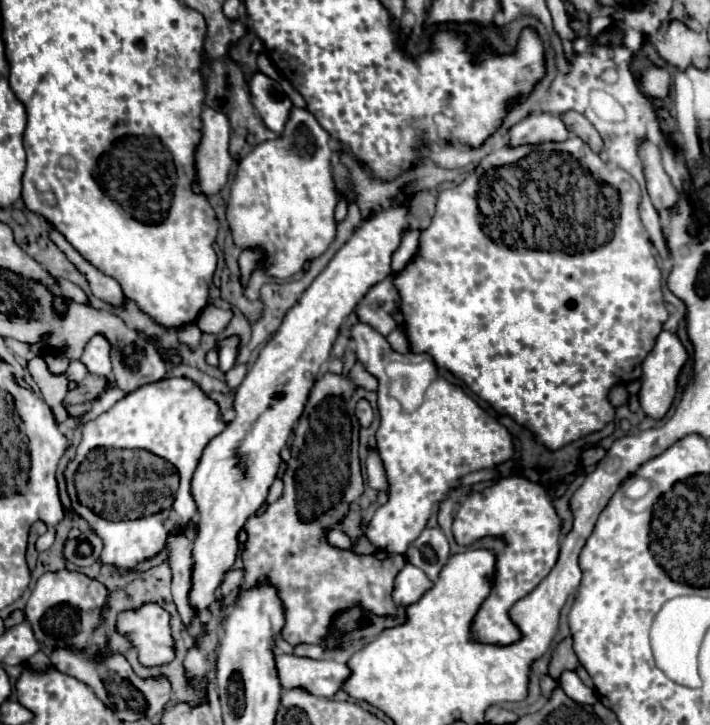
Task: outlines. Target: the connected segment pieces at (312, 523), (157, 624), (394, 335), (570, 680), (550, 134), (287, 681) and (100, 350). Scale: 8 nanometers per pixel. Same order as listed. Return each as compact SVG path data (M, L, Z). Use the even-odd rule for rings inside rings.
M356 361L350 377L326 373L314 385L294 431L292 459L282 477L284 493L262 515L252 515L244 527L248 541L242 551L244 581L240 589L252 589L258 583L276 589L286 615L286 625L280 635L290 645L320 643L334 611L354 603L360 603L362 609L374 615L396 615L396 605L390 595L394 577L406 565L404 555L386 551L354 555L352 551L330 547L324 537L334 523L342 521L350 503L364 491L358 457L360 423L348 407L348 397L356 385L366 389L378 387L378 379L360 361Z
M152 603L118 617L118 631L128 635L138 647L142 665L160 665L174 657L168 621L170 615Z
M398 327L398 329L394 329L394 331L386 337L386 341L390 343L390 347L392 347L396 353L408 353L408 351L410 351L408 339L406 339L406 335L402 333L402 329L400 329L400 327Z
M564 671L564 673L560 675L560 685L562 685L564 693L566 693L570 699L578 701L578 703L594 705L594 703L598 701L596 691L590 691L590 689L580 681L580 677L576 675L576 671Z
M528 115L520 123L516 123L508 131L508 145L520 147L520 145L536 145L536 143L550 143L550 141L566 141L570 133L566 131L560 117L552 115Z
M276 655L276 667L284 689L300 687L316 697L332 697L350 675L344 663L296 655Z
M94 335L86 349L84 349L84 355L82 355L82 363L88 367L90 373L94 375L112 375L112 361L110 361L110 351L112 351L112 345L110 341L104 337L104 335Z

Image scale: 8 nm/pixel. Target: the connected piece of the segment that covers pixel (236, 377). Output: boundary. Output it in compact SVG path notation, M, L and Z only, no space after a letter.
M240 363L240 365L232 367L230 371L226 371L226 373L224 373L226 385L228 385L230 389L236 389L236 387L242 383L246 371L248 371L248 365L246 365L246 363Z

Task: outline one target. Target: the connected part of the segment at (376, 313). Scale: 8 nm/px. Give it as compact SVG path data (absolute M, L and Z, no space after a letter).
M386 277L384 281L376 283L364 295L362 303L356 307L358 319L362 323L372 325L382 335L388 335L396 327L396 321L392 319L392 311L398 309L398 291L394 291L390 279L392 277Z

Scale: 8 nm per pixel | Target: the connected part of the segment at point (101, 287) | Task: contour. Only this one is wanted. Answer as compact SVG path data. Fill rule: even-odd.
M52 229L52 241L54 241L54 243L64 251L64 255L86 275L86 279L88 279L88 283L90 283L90 289L92 289L92 293L94 293L98 299L102 299L102 301L106 301L106 303L118 307L118 309L122 309L122 307L126 305L126 299L124 299L124 293L122 293L120 285L118 285L112 277L104 275L102 271L98 271L96 267L92 267L90 263L86 263L86 259L82 259L80 253L78 253L56 229Z

